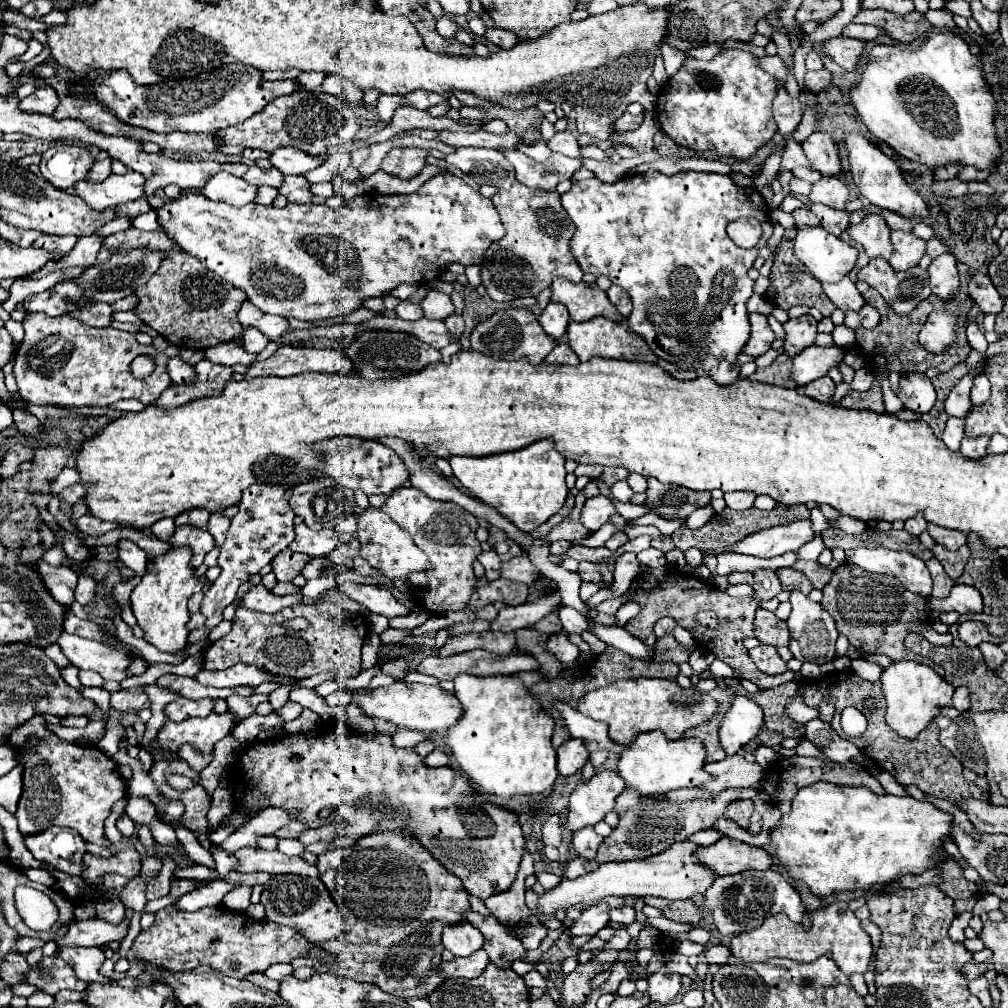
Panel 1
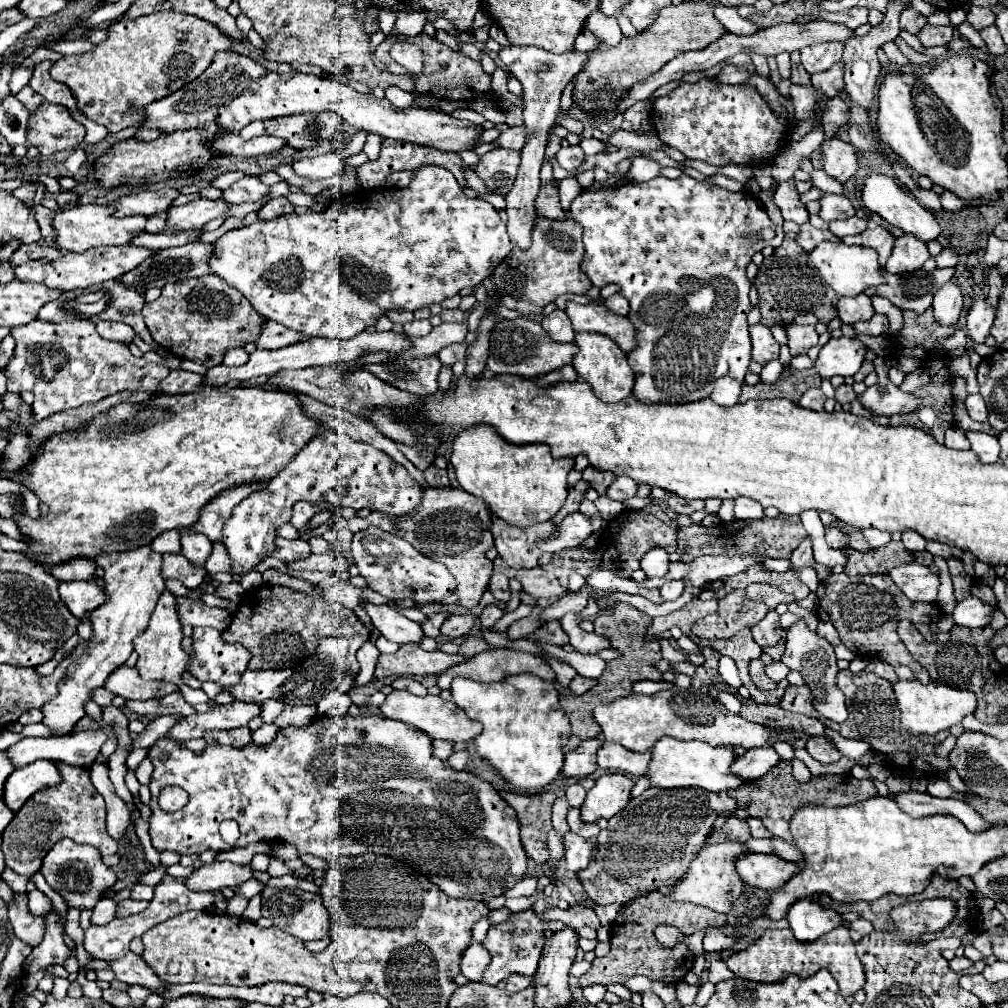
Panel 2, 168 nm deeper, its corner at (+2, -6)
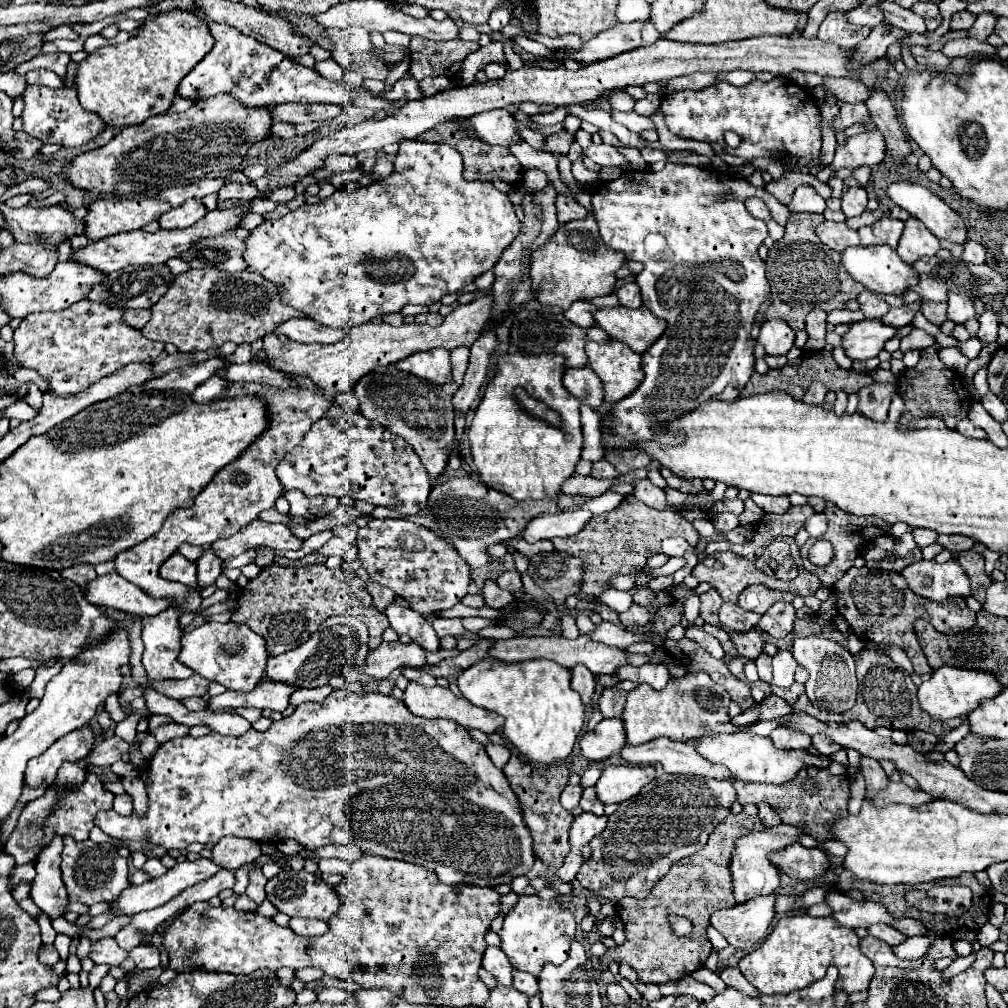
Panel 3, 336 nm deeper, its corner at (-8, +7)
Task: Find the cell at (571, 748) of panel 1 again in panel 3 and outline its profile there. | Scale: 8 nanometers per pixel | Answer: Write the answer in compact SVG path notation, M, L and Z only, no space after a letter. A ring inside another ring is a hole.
M620 718L602 720L592 732L580 736L578 742L580 754L594 762L616 756L624 744L626 744L626 732L622 728Z

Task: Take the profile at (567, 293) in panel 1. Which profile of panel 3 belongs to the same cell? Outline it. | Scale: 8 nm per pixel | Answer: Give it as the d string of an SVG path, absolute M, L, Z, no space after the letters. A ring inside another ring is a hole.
M626 306L600 308L594 312L594 320L610 338L628 344L638 354L646 352L646 348L658 340L666 328L666 322L658 320L646 306L640 306L638 310Z

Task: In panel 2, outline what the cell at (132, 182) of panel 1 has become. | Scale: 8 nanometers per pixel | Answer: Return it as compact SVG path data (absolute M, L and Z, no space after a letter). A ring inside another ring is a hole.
M158 189L158 191L140 191L140 193L132 193L122 197L118 203L114 203L116 207L116 215L118 217L126 217L126 215L158 215L158 213L166 213L172 207L172 201L180 195L180 191L176 189Z

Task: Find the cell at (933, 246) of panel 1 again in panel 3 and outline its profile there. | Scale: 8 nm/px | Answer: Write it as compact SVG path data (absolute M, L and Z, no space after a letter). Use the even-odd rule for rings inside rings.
M968 240L968 242L964 244L962 260L980 264L980 262L984 262L984 258L986 258L986 250L984 250L984 246L982 246L982 244L978 244L978 242L974 242L974 240Z

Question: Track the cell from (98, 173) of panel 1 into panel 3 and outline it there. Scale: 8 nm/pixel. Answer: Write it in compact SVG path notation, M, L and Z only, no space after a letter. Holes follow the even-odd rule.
M56 191L54 194L43 200L35 200L35 198L33 198L29 204L31 206L34 206L35 208L39 208L39 206L46 207L51 205L57 205L63 201L65 201L64 194L60 191Z

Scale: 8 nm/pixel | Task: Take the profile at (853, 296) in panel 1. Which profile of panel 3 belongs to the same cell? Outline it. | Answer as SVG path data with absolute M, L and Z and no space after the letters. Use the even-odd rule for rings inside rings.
M870 290L860 292L860 296L856 300L858 300L860 310L864 312L866 318L882 318L890 310L890 306L882 300L882 296L880 294L874 294Z

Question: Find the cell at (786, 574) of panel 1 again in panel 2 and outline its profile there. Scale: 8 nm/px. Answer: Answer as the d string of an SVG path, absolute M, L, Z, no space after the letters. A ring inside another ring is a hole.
M754 583L754 585L748 585L746 587L746 599L750 601L762 601L766 603L770 609L776 609L776 605L780 603L792 603L794 597L768 585L768 583Z

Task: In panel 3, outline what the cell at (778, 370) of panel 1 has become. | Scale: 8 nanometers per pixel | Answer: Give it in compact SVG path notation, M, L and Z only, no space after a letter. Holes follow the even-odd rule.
M830 348L830 350L820 350L820 352L804 352L798 360L788 362L788 364L786 364L784 368L780 368L780 370L768 370L768 374L758 374L758 372L754 372L752 378L750 378L750 382L746 384L746 388L742 390L740 396L762 394L762 392L772 392L772 390L782 390L782 392L786 392L786 394L790 394L790 396L794 396L794 398L800 400L800 398L804 396L804 392L808 390L808 386L810 386L812 382L816 382L816 380L820 380L820 382L824 382L824 384L830 384L830 390L834 390L834 392L840 392L840 390L842 390L842 392L846 392L846 394L858 392L862 386L874 382L868 374L858 372L858 370L854 370L854 368L842 370L842 368L834 362L834 358L832 358L832 348Z

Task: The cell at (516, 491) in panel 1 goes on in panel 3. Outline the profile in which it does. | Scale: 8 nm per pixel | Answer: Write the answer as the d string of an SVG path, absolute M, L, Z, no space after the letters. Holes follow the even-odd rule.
M522 352L516 354L506 354L504 358L498 360L498 372L486 386L484 398L480 400L474 420L468 428L468 438L470 438L470 452L478 470L480 480L514 500L526 500L526 498L546 498L546 496L558 496L562 490L562 484L574 474L576 464L580 460L582 452L582 422L580 422L580 400L574 398L572 394L566 392L562 384L562 372L564 372L564 360L558 354L542 354L542 356L522 356ZM516 386L526 388L526 392L538 400L548 402L548 406L556 408L562 414L562 428L554 428L542 420L528 418L522 408L518 408L512 390Z

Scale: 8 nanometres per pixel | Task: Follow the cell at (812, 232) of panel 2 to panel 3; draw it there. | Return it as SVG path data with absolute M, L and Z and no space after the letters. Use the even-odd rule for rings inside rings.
M822 222L816 226L816 236L820 238L822 244L826 244L828 248L836 250L836 252L842 252L842 248L848 248L848 246L854 246L854 244L860 244L860 238L858 238L858 232L854 228L846 228L844 222Z

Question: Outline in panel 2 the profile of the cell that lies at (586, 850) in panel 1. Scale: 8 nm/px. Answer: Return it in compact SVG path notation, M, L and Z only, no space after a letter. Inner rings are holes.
M568 831L562 837L562 843L564 843L564 867L572 873L582 871L588 865L590 855L594 851L594 839L584 839Z

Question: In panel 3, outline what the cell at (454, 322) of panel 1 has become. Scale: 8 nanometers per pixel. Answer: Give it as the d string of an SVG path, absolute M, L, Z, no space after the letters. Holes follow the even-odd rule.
M460 346L460 348L450 350L450 354L452 354L452 376L454 376L454 382L456 382L456 384L462 384L462 378L464 378L466 366L468 366L470 348Z

